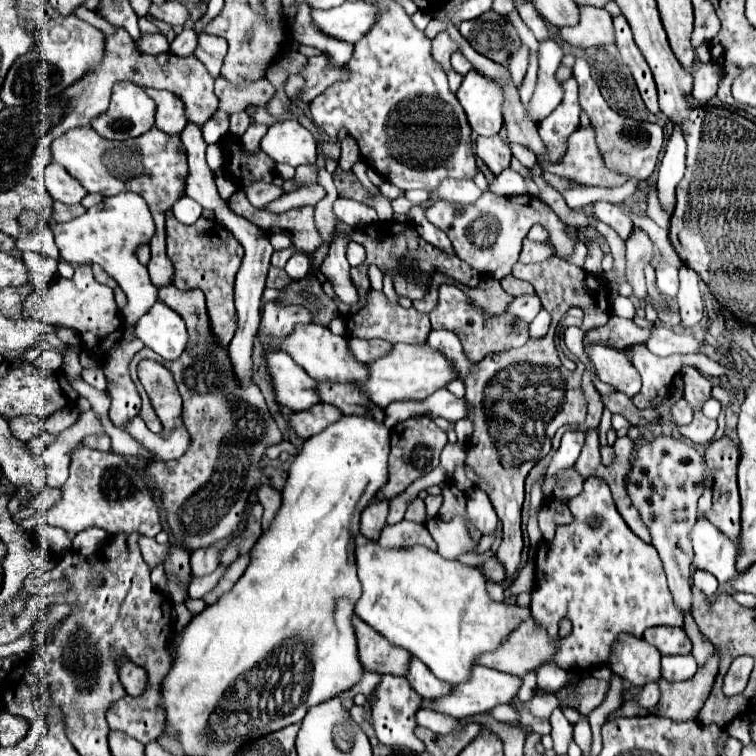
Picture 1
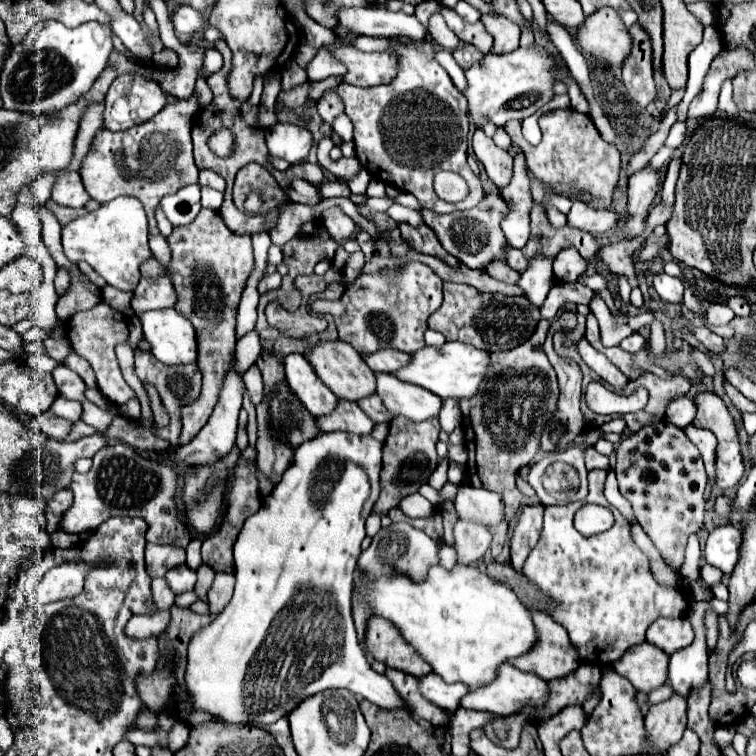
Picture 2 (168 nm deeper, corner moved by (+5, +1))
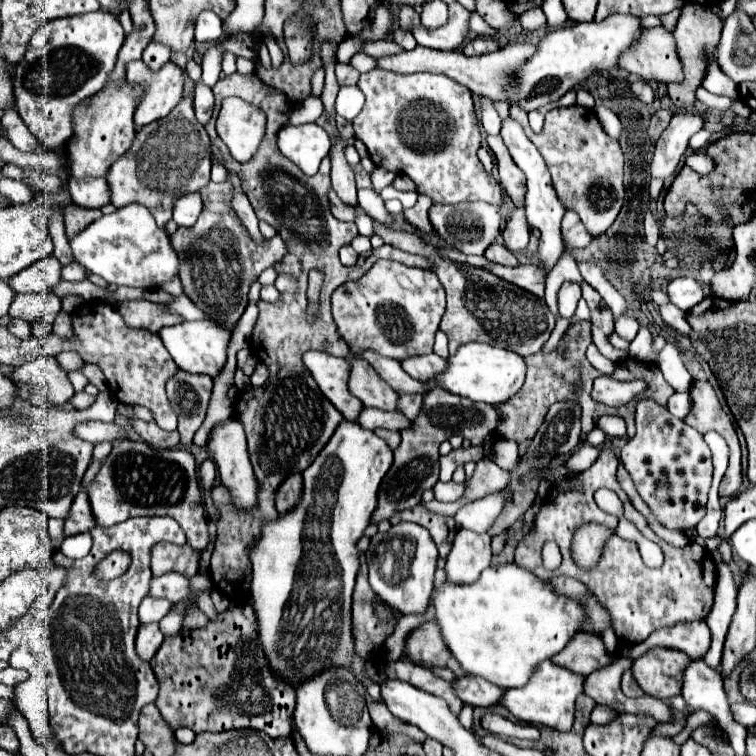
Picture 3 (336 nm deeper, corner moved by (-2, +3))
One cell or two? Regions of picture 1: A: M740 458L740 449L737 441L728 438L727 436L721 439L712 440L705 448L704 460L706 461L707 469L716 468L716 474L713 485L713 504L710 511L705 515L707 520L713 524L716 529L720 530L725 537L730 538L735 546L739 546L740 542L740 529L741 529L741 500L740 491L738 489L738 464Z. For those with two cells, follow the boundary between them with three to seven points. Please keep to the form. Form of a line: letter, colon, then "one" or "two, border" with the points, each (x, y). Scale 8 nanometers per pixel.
A: one

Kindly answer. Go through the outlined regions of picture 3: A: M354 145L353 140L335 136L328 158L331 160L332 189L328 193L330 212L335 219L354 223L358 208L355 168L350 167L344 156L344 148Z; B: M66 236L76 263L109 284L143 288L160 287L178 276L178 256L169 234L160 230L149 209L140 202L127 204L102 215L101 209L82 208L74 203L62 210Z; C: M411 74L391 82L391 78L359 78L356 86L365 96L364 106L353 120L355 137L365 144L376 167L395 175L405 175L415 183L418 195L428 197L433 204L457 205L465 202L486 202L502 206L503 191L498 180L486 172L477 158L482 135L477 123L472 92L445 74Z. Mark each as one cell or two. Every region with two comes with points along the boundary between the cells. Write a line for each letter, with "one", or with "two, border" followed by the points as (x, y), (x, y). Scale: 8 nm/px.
A: two, border (332, 188), (346, 205), (356, 208)
B: two, border (102, 215), (85, 227), (68, 239)
C: one

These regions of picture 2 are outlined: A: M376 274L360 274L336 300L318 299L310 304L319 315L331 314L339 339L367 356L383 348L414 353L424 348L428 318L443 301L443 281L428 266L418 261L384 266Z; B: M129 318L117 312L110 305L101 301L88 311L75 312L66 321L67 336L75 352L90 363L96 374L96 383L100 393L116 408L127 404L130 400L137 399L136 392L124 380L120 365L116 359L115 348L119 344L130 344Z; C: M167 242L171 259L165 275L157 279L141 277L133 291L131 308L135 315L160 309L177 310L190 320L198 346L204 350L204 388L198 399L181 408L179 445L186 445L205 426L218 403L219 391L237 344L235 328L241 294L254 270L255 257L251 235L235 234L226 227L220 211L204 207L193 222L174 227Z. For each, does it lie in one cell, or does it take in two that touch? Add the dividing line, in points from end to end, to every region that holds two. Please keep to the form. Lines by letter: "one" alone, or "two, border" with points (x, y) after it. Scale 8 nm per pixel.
A: one
B: one
C: two, border (166, 271), (176, 297), (175, 308)

